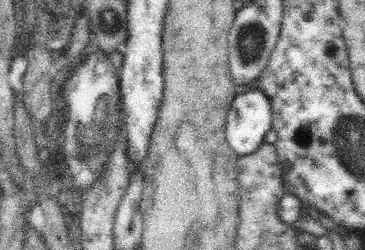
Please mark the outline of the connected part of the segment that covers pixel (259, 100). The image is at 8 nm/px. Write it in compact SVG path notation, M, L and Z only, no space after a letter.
M251 89L247 93L237 95L231 103L226 116L225 135L229 146L238 157L250 155L259 150L264 143L265 133L272 128L271 102L261 89Z

